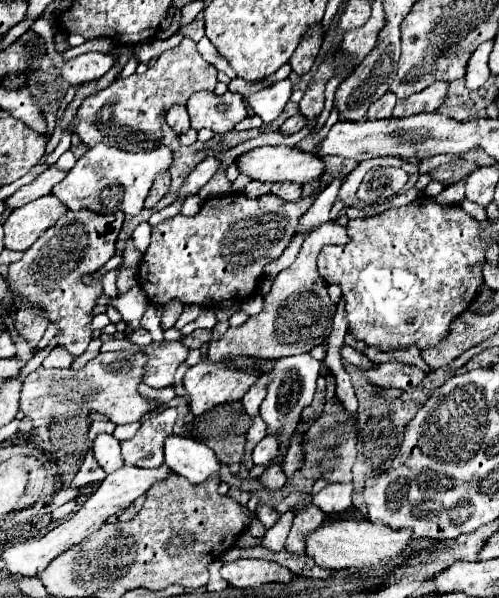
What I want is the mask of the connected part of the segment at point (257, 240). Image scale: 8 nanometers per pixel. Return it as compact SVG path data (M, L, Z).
M242 193L210 197L194 217L176 215L152 229L152 243L138 269L138 283L156 305L174 299L204 307L216 307L228 299L242 301L256 291L264 265L278 259L288 247L300 213L312 201L314 197L288 203L272 193L256 199Z

